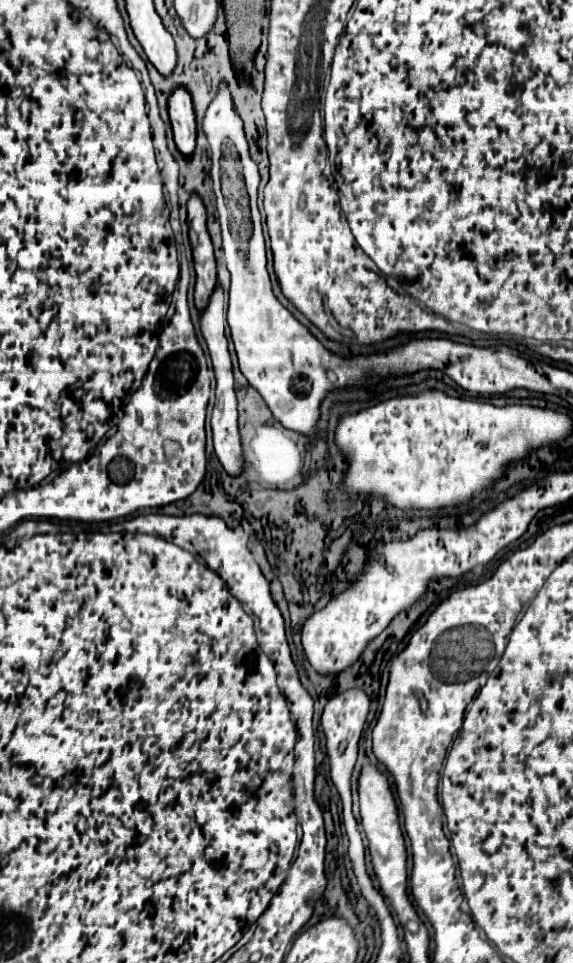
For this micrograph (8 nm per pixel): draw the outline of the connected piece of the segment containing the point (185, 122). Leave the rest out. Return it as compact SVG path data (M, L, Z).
M178 88L170 96L168 112L170 112L176 148L184 158L190 158L196 148L196 114L194 114L192 98L184 88Z

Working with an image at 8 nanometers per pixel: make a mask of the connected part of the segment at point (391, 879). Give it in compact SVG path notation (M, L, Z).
M364 764L360 770L358 778L358 798L360 798L360 818L362 818L362 828L368 838L368 848L372 854L372 866L376 872L376 878L380 882L382 894L390 900L394 912L398 918L418 918L406 888L408 888L408 874L406 874L406 846L404 846L404 836L400 830L400 820L398 820L398 806L390 788L388 778L374 766L374 764Z

